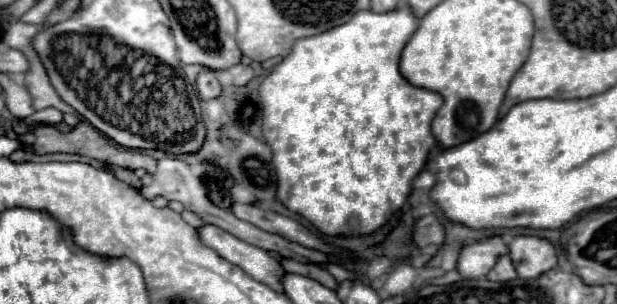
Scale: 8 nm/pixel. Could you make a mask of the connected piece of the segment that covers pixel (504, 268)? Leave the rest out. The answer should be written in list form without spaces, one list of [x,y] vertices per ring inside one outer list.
[[[500,256],[496,266],[492,268],[492,272],[488,272],[488,280],[492,280],[492,282],[508,282],[514,278],[516,278],[516,270],[512,266],[510,256]]]

